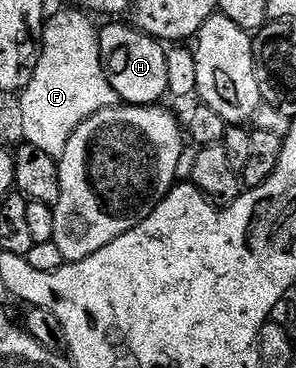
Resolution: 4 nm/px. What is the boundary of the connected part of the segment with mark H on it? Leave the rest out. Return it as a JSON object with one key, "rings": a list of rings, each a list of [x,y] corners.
{"rings":[[[122,21],[107,22],[110,24],[106,28],[102,27],[98,32],[102,65],[112,89],[116,91],[123,104],[132,107],[148,107],[161,104],[163,102],[162,98],[167,98],[170,89],[168,85],[168,61],[166,60],[167,48],[159,40],[153,39],[150,35],[145,35],[137,27],[133,25],[125,27],[124,24],[118,22]]]}

